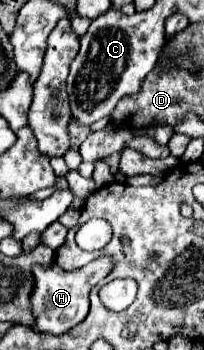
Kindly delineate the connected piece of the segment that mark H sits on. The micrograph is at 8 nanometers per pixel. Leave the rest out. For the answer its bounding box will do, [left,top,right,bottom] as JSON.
[30,256,112,334]

